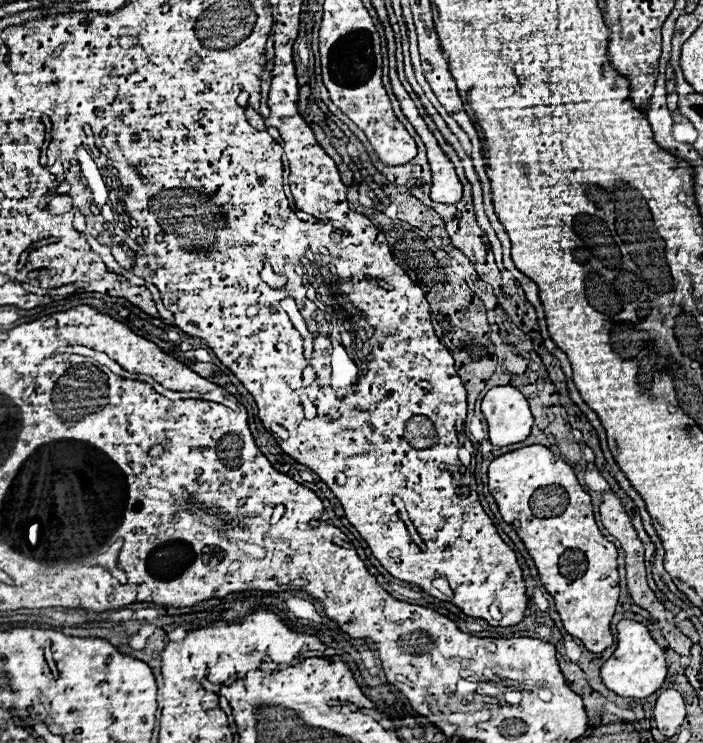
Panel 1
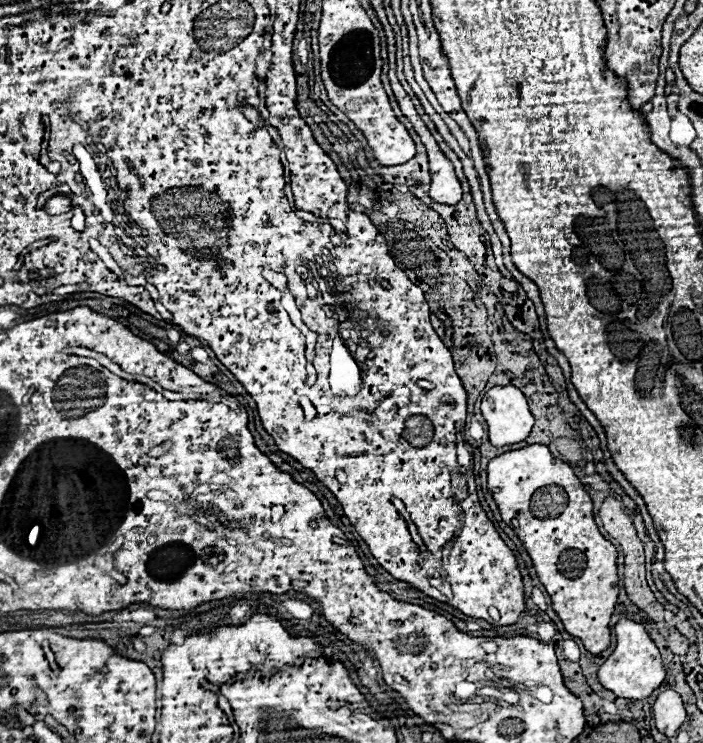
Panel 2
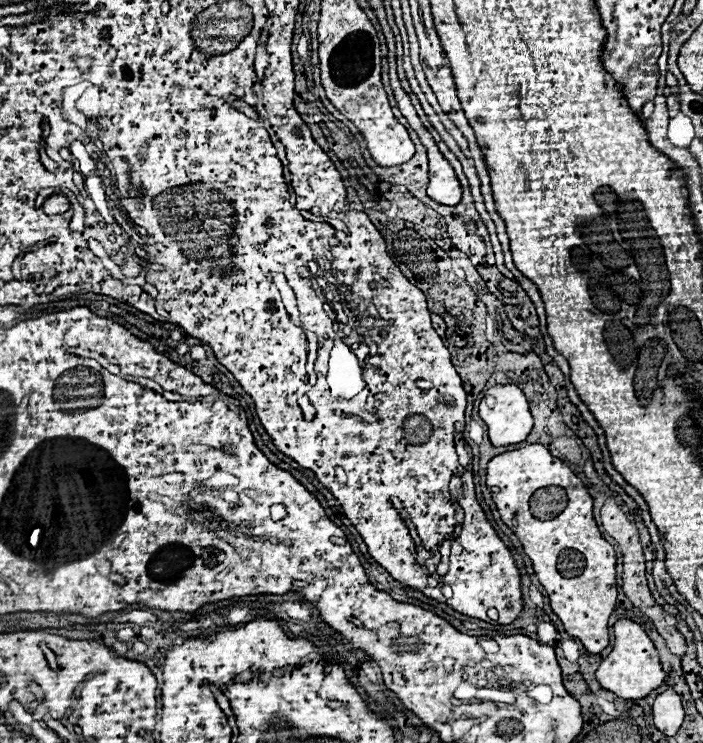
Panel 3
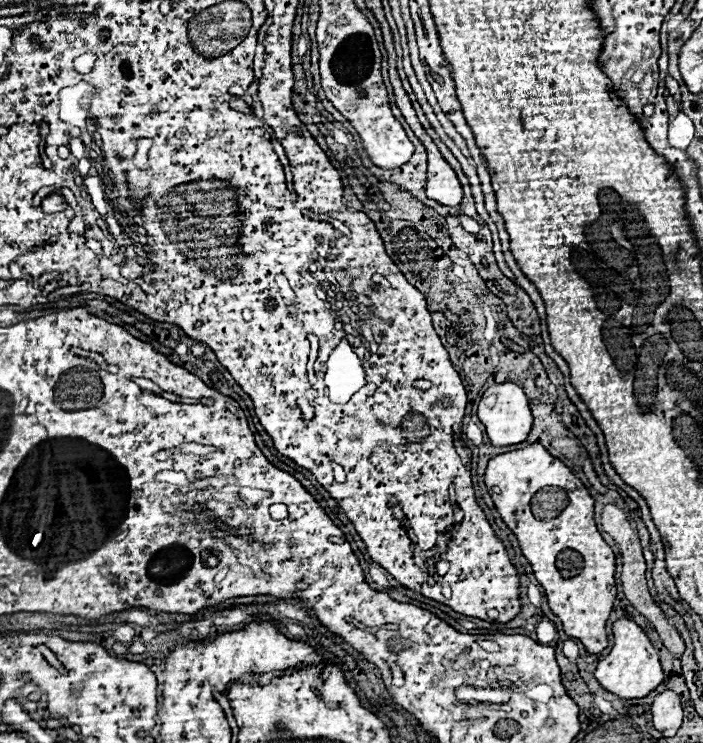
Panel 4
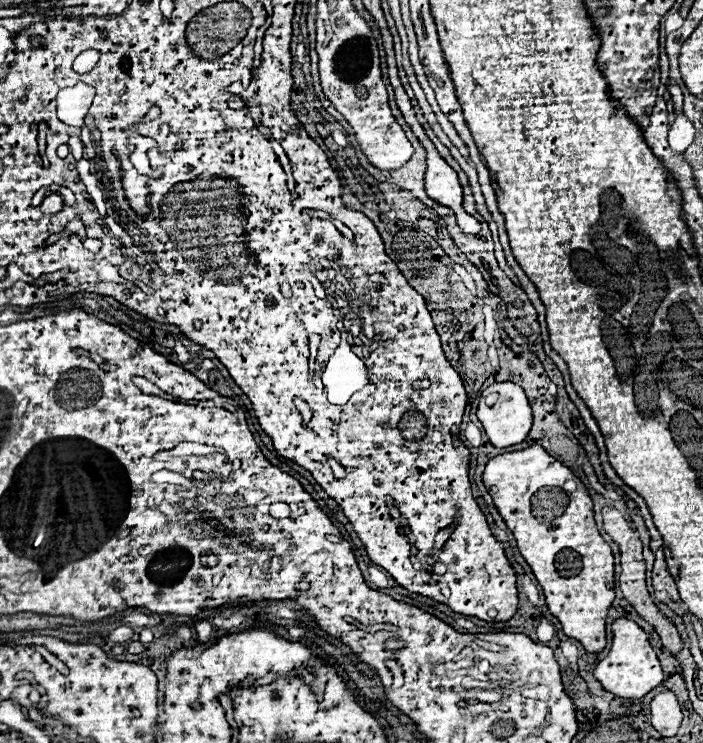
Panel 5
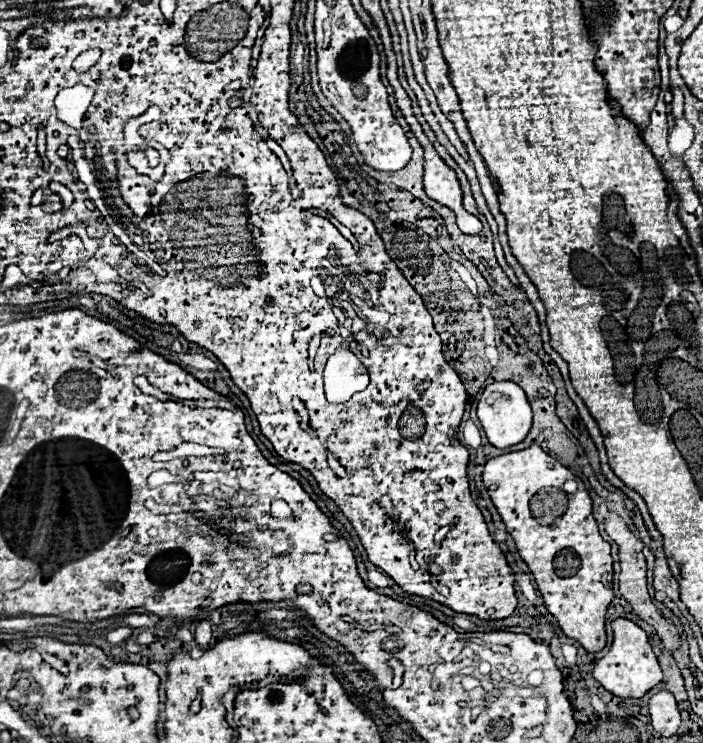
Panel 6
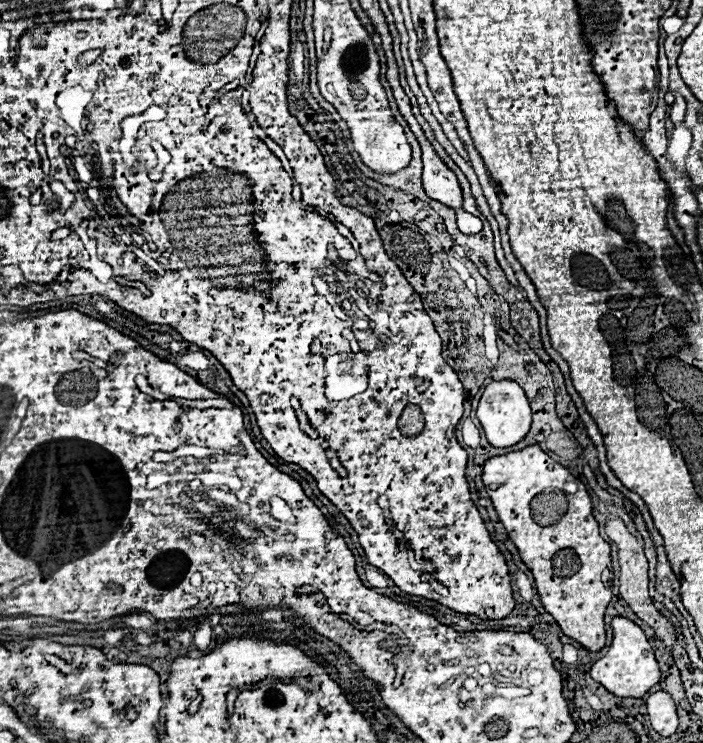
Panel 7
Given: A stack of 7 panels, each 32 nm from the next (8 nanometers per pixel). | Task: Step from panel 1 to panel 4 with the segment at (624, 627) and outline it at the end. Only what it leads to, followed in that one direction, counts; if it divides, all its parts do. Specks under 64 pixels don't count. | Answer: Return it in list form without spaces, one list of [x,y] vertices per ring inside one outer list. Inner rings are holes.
[[[620,618],[612,624],[614,632],[614,646],[606,658],[598,662],[598,668],[594,670],[596,680],[602,684],[604,690],[630,700],[630,698],[644,698],[648,696],[656,686],[664,682],[664,672],[660,668],[660,660],[656,650],[652,648],[646,632],[632,620]]]

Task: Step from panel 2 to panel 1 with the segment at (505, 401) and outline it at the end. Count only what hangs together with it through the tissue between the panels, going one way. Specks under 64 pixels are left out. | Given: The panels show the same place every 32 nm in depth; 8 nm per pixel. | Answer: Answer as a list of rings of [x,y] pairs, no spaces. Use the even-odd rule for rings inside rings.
[[[494,386],[482,400],[482,414],[490,428],[494,446],[524,442],[530,434],[534,418],[524,394],[514,386]]]

